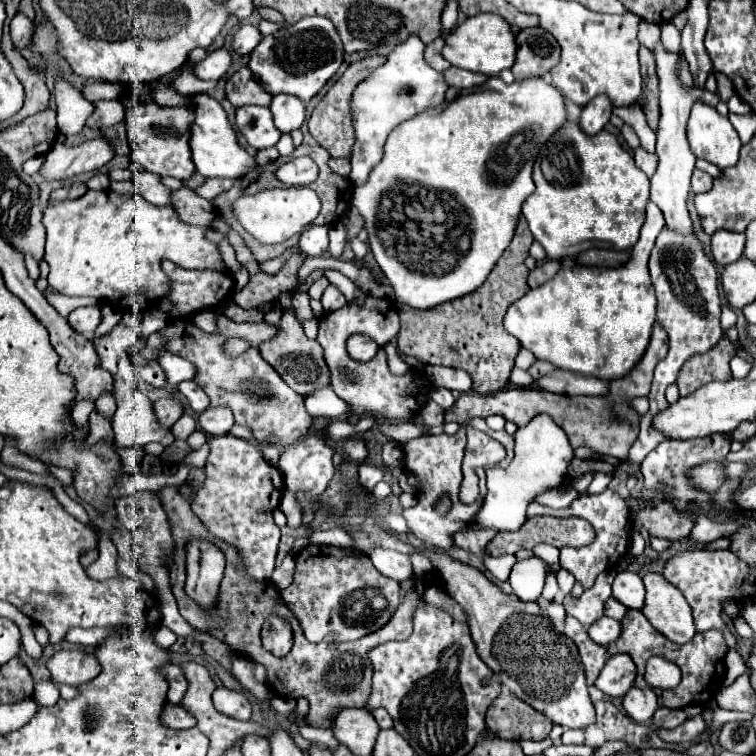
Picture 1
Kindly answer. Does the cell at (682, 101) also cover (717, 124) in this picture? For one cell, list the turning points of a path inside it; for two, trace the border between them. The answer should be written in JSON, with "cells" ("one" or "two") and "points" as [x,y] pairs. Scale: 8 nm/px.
{"cells":"two","points":[[697,158],[690,148],[686,134],[692,106],[697,101],[702,101],[716,107]]}

